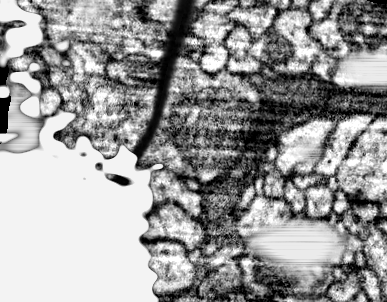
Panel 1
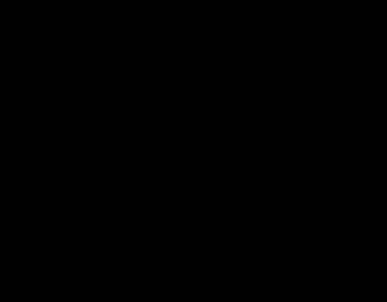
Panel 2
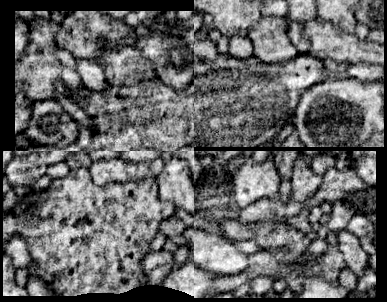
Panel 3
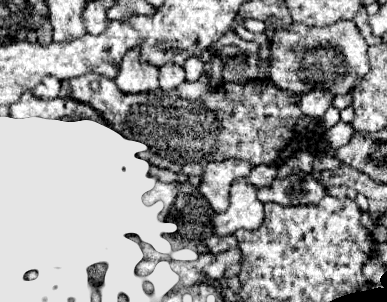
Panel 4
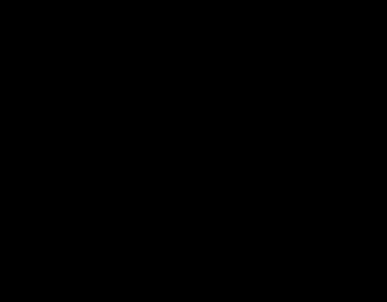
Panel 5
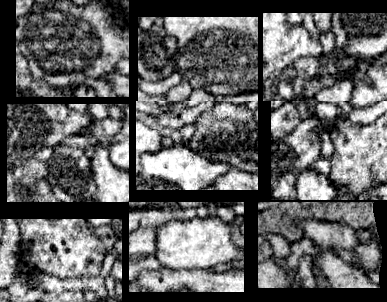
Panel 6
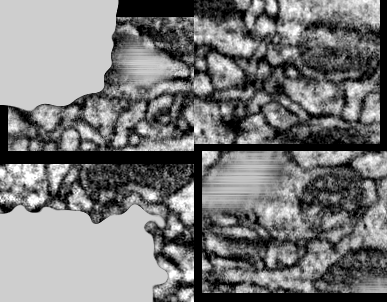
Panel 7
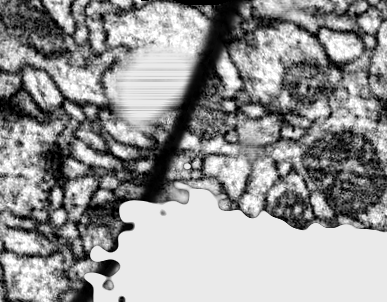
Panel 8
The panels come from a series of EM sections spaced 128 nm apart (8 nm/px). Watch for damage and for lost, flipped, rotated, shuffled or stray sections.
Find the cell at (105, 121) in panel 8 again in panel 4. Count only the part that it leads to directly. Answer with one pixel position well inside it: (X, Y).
(135, 75)

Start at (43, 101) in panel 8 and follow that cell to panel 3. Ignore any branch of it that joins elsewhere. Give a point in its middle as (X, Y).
(364, 73)

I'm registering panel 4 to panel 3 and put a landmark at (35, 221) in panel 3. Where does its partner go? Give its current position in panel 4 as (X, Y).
(374, 256)

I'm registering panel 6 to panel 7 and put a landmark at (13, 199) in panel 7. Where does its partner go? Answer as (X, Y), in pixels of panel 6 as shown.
(362, 183)

